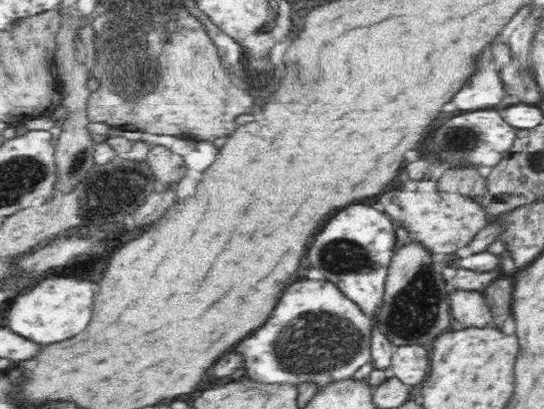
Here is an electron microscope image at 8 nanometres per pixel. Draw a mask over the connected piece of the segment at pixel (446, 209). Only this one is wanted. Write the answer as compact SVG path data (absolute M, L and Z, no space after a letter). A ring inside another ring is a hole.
M393 190L393 192L385 192L383 196L379 196L379 204L383 204L383 210L388 216L391 214L392 220L397 220L395 224L407 226L407 231L413 234L412 240L423 243L425 249L432 254L441 252L441 254L450 255L459 248L468 246L491 220L481 198L459 193L415 192L415 198L413 198L413 192Z

